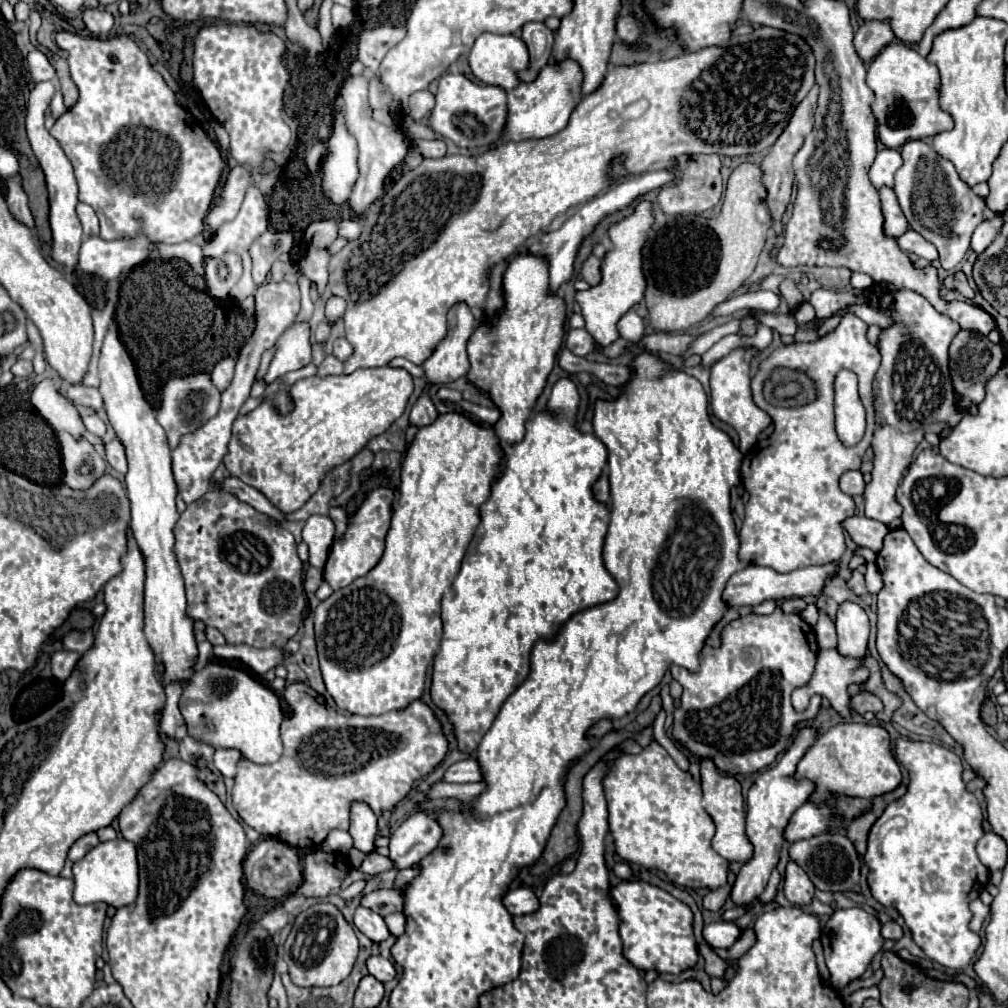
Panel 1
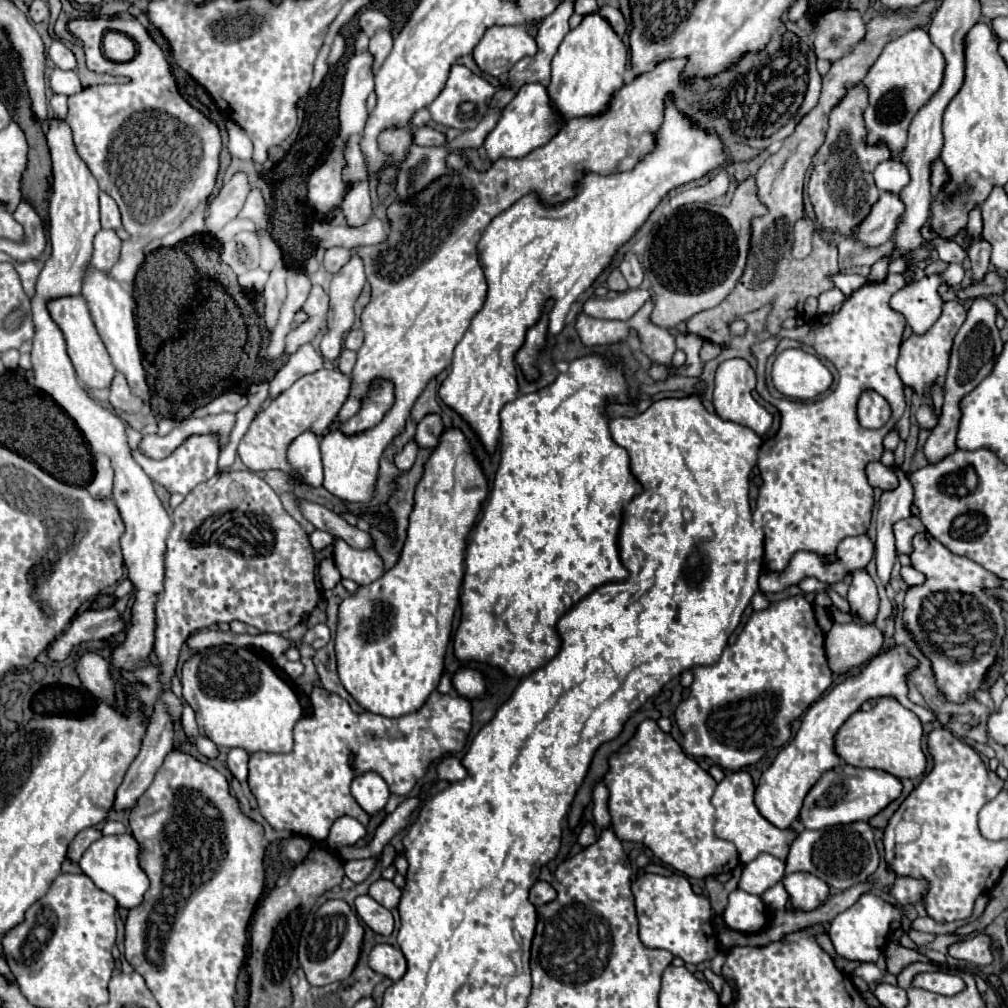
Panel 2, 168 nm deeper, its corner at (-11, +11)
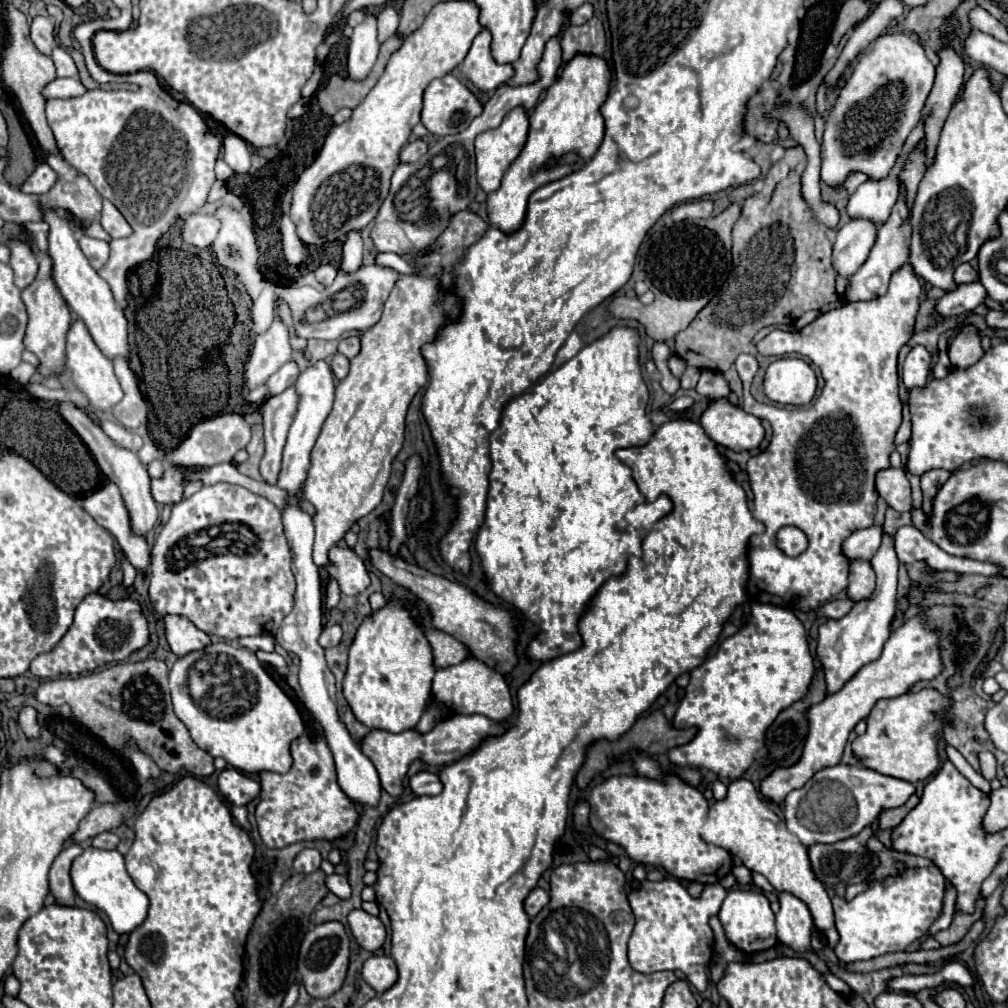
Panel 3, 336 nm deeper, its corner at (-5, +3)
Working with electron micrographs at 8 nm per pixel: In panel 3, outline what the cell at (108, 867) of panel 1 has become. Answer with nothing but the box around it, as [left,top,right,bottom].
[70,847,148,933]

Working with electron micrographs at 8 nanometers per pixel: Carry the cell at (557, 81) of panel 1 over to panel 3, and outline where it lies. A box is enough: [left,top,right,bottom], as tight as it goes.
[476,107,528,193]

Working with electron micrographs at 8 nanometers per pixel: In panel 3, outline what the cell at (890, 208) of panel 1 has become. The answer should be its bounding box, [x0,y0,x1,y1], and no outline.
[832,219,878,277]

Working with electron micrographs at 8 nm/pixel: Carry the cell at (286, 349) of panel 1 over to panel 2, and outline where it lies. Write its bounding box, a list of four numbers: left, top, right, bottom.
[268,345,324,399]

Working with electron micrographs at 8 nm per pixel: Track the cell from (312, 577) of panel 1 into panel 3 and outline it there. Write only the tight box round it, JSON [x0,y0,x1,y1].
[326,579,340,609]

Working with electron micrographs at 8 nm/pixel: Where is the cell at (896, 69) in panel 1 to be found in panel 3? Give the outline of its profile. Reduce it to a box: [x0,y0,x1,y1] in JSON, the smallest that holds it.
[822,33,934,187]

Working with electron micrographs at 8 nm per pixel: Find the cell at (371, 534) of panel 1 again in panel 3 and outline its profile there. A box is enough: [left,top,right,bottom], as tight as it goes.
[327,545,370,595]

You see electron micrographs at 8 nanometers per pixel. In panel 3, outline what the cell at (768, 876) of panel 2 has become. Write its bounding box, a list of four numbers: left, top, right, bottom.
[732,865,752,885]

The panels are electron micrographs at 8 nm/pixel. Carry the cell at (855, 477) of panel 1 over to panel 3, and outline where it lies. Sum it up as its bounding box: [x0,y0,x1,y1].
[876,469,910,511]

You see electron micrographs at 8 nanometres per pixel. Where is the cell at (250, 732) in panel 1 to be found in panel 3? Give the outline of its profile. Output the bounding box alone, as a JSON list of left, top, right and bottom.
[170,643,304,773]

